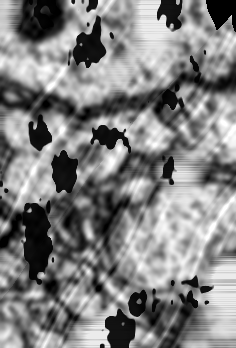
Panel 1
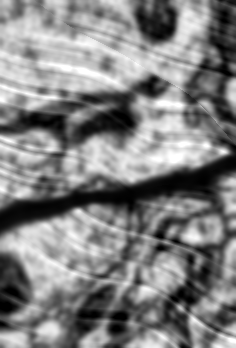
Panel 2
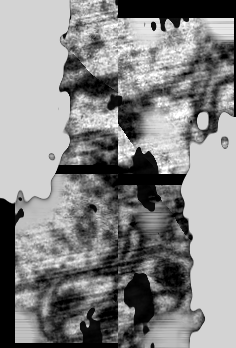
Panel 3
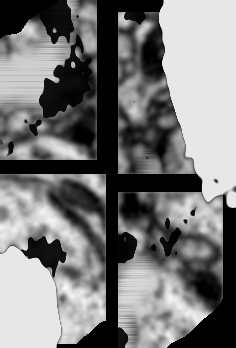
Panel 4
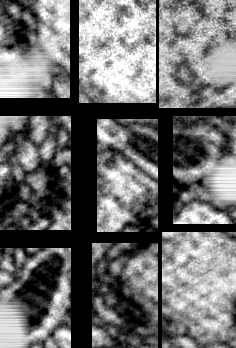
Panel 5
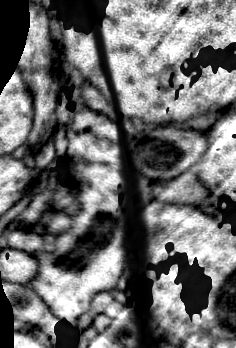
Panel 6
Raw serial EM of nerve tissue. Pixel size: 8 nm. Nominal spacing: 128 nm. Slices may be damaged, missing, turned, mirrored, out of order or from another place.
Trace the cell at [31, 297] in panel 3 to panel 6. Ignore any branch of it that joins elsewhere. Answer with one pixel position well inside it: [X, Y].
[197, 345]

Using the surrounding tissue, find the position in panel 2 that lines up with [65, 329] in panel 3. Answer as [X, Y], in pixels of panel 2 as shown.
[89, 346]

